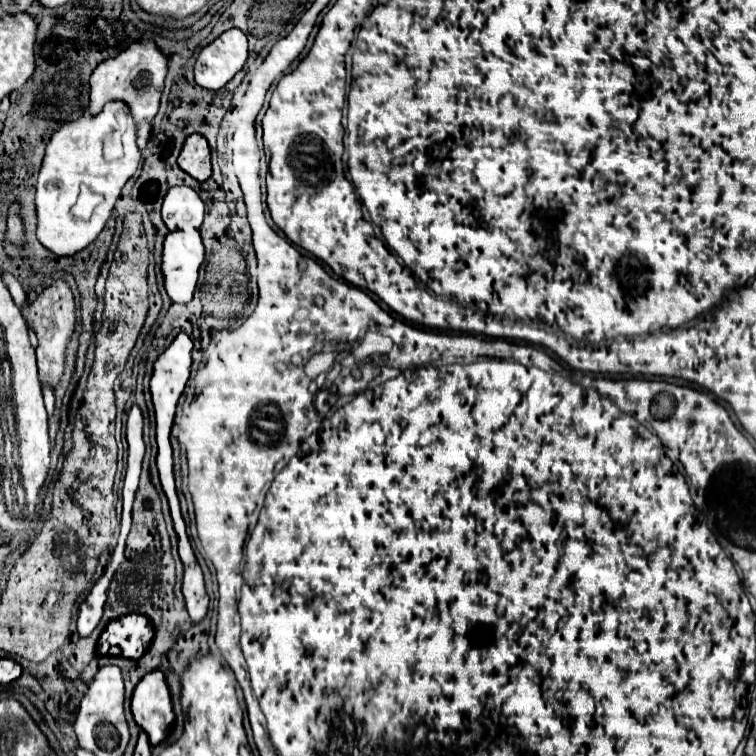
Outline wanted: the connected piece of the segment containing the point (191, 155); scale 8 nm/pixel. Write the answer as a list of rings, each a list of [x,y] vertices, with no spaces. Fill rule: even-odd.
[[[192,134],[192,136],[186,138],[186,142],[182,146],[182,152],[178,156],[178,166],[200,182],[210,178],[210,174],[212,174],[210,146],[208,146],[204,136]]]

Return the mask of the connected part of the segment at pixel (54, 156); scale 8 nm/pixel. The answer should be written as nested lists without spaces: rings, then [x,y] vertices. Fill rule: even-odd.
[[[120,100],[108,102],[96,116],[90,116],[86,112],[78,120],[66,122],[58,132],[52,134],[36,182],[36,236],[56,256],[72,256],[80,252],[102,232],[122,186],[140,164],[142,154],[136,140],[138,128],[132,114],[128,112],[128,104]],[[82,186],[88,186],[94,194],[100,194],[104,198],[94,208],[88,220],[72,214],[72,206],[78,202]]]

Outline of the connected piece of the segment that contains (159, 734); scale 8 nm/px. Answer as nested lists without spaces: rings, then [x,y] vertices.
[[[154,670],[138,682],[132,696],[132,714],[138,726],[146,730],[152,746],[160,744],[168,736],[176,714],[172,708],[172,694],[162,670]]]

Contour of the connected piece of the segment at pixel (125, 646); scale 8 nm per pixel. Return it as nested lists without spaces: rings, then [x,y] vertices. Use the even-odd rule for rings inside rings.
[[[126,614],[110,622],[104,630],[104,642],[108,646],[120,646],[120,656],[138,660],[144,656],[154,640],[154,624],[144,614]]]

